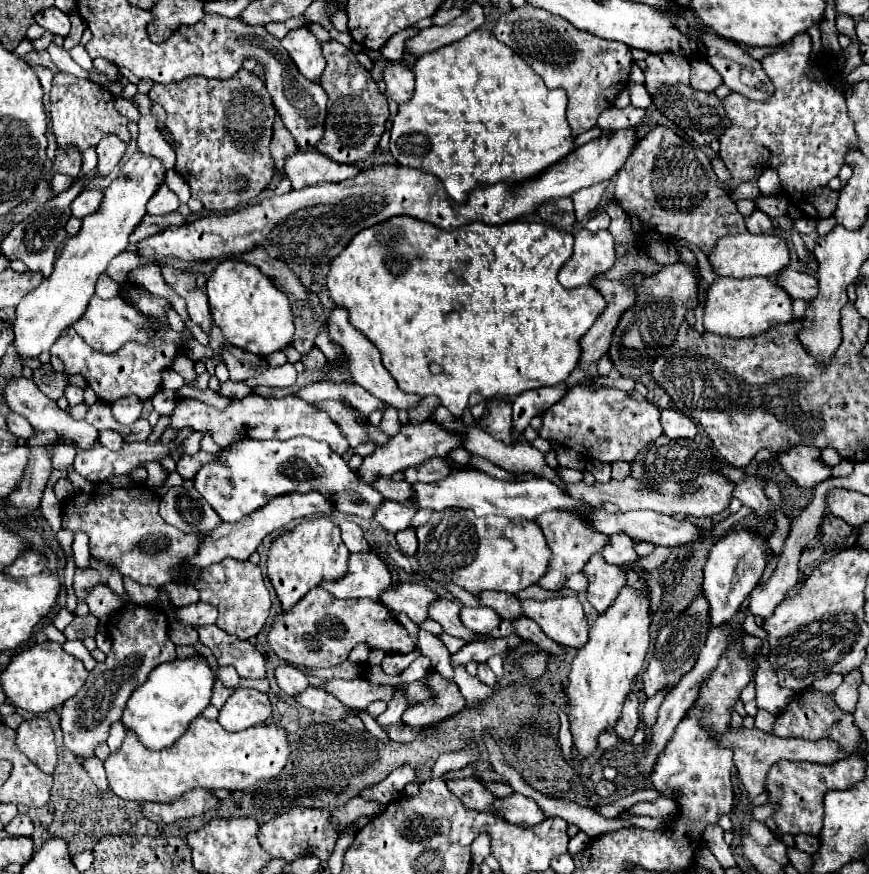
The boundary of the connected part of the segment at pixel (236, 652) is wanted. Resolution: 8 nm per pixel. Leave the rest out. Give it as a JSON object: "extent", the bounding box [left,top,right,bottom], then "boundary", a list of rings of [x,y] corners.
{"extent":[200,626,266,678],"boundary":[[[200,626],[200,642],[208,646],[220,666],[234,666],[240,678],[264,678],[266,658],[250,644],[232,638],[218,626]]]}

